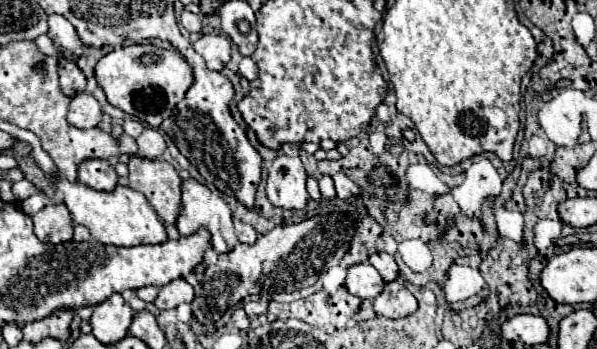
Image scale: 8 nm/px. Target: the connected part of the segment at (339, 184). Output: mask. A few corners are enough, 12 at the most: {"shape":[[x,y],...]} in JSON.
{"shape":[[335,173],[337,197],[359,197],[361,189],[345,175]]}

